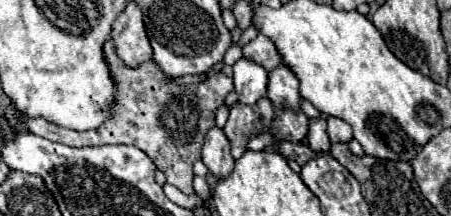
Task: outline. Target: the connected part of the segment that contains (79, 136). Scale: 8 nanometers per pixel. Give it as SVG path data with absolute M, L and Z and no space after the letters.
M113 40L105 42L105 58L109 60L109 70L113 72L113 80L117 80L117 104L113 108L113 116L109 118L109 122L101 124L101 128L97 128L97 130L87 130L87 132L75 132L69 128L61 128L61 126L49 124L47 120L25 120L23 118L23 122L27 124L27 128L33 134L47 138L51 142L59 142L59 144L67 144L67 146L75 146L75 148L105 146L105 144L135 146L153 160L157 170L161 170L167 176L169 184L177 186L183 194L193 194L193 184L191 184L193 182L193 162L201 160L203 140L207 136L207 130L215 126L215 110L223 104L225 96L233 90L233 80L229 76L225 76L223 72L217 72L215 76L207 78L205 82L199 82L199 88L181 86L181 84L175 84L173 78L169 78L165 72L161 72L161 68L153 60L147 60L135 68L125 66L125 62L117 54Z

